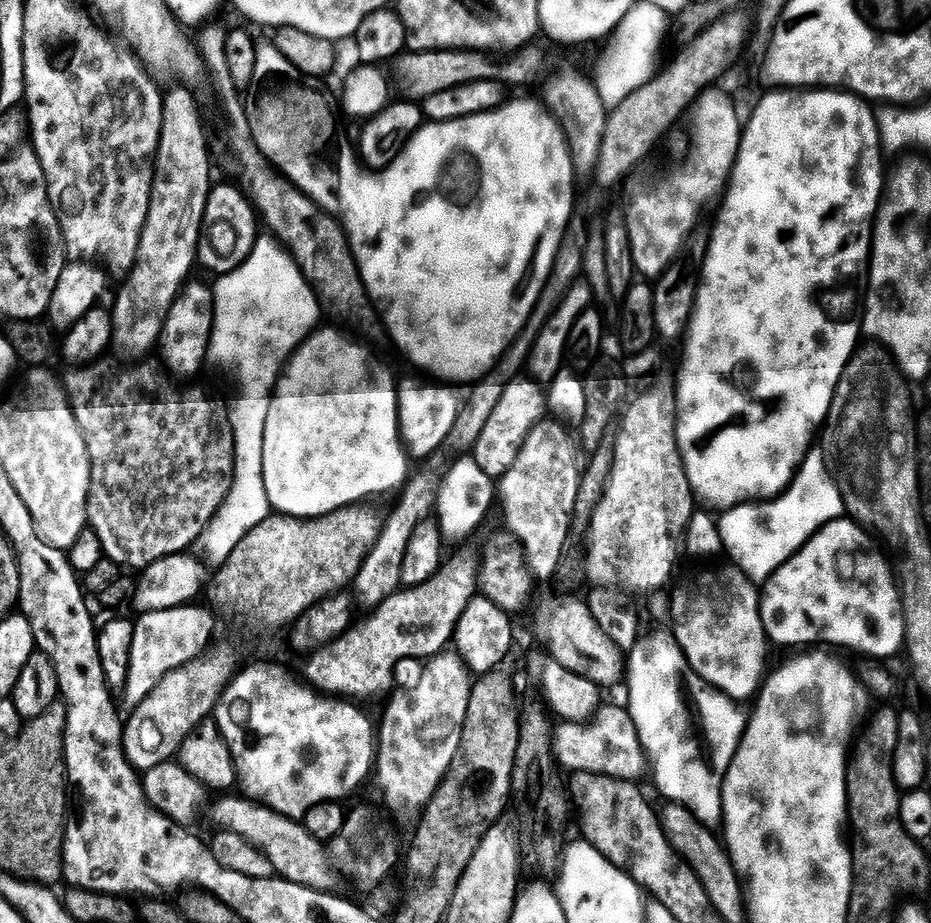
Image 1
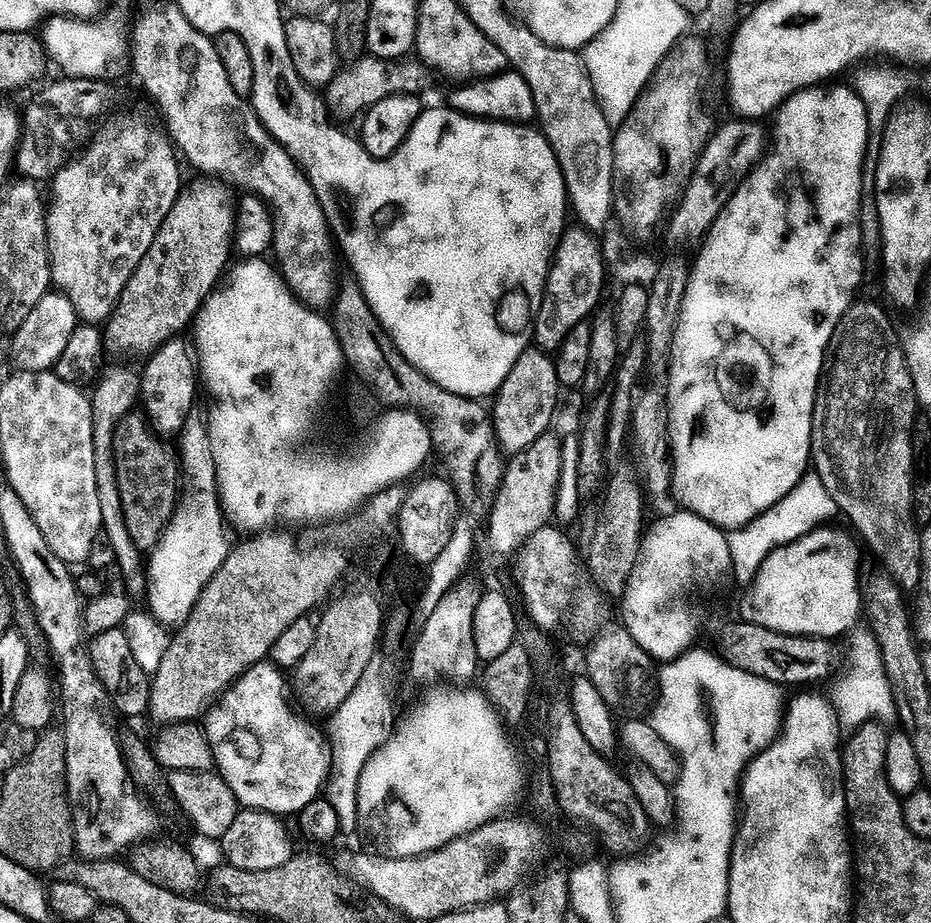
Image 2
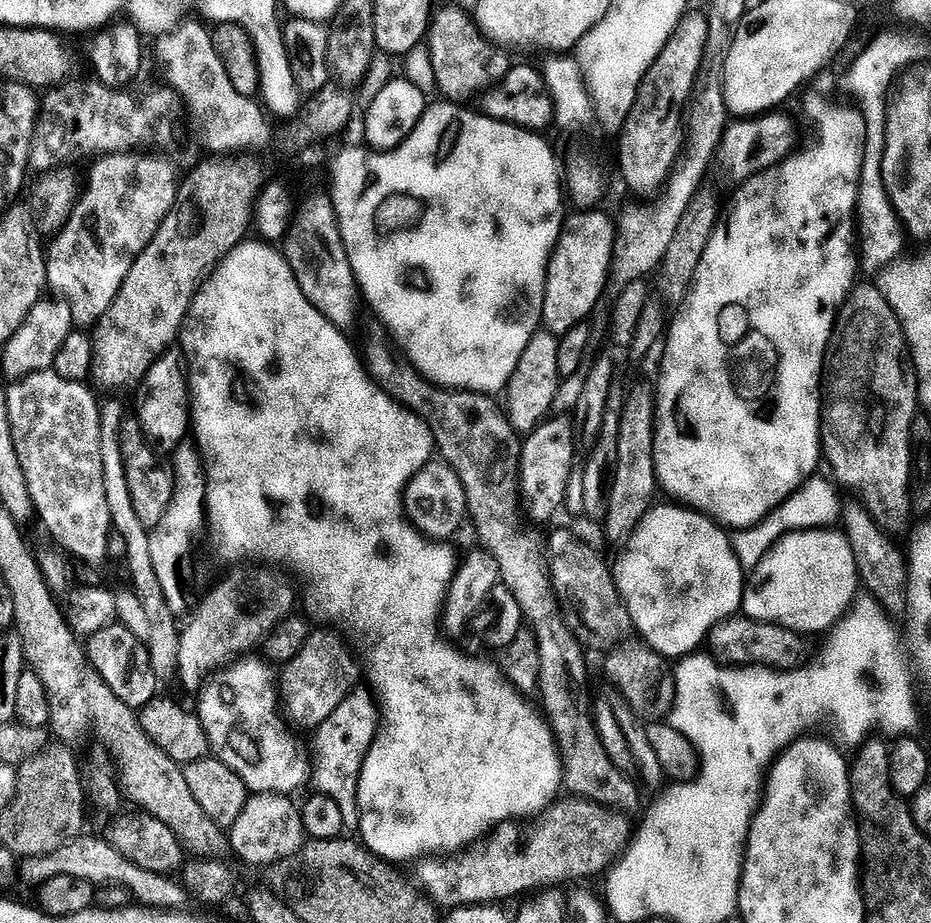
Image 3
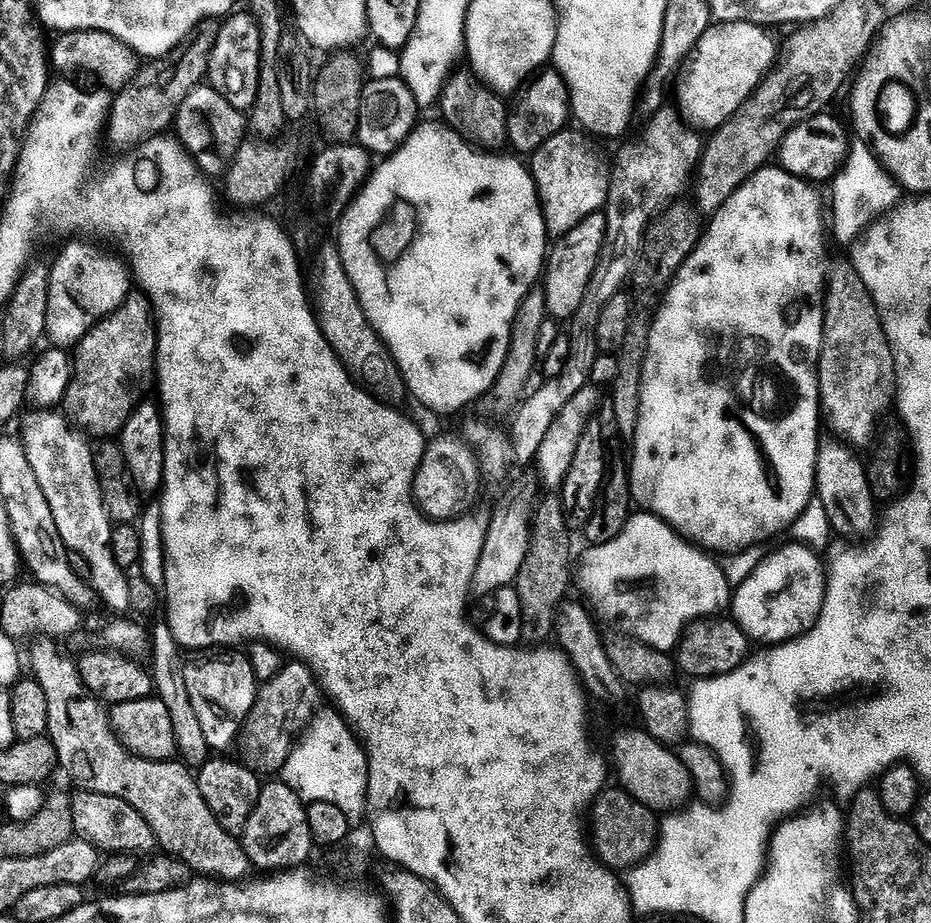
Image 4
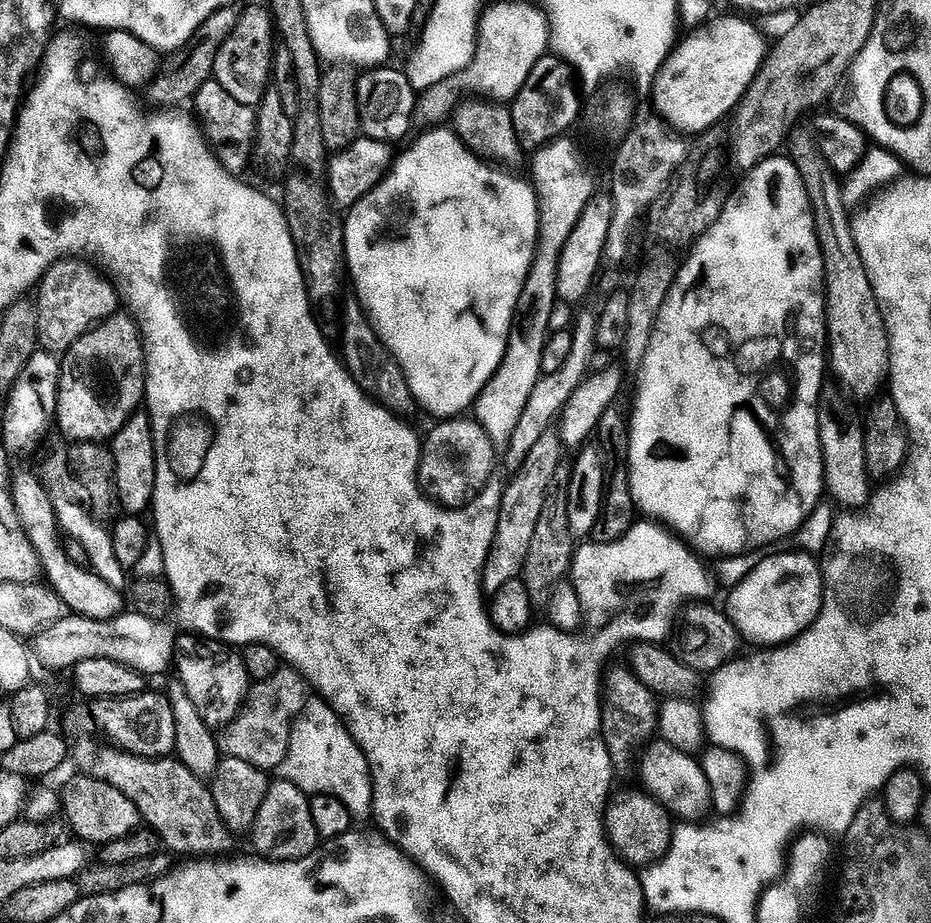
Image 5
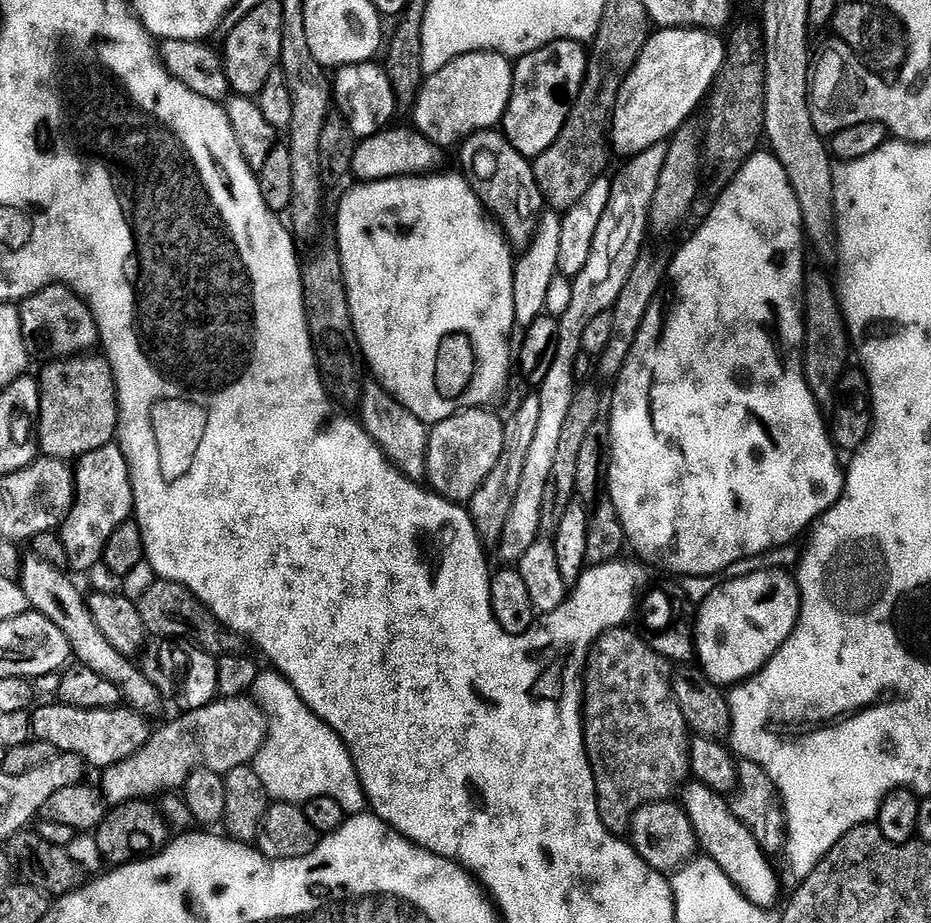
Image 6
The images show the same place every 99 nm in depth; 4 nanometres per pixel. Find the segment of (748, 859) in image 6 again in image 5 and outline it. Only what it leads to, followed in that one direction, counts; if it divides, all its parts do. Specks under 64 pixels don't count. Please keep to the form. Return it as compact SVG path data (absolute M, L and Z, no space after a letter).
M657 742L645 750L644 757L640 760L640 776L644 779L643 787L648 795L653 796L663 808L667 808L673 817L681 816L684 819L681 821L703 821L704 811L708 812L712 807L710 784L701 761L695 755Z

